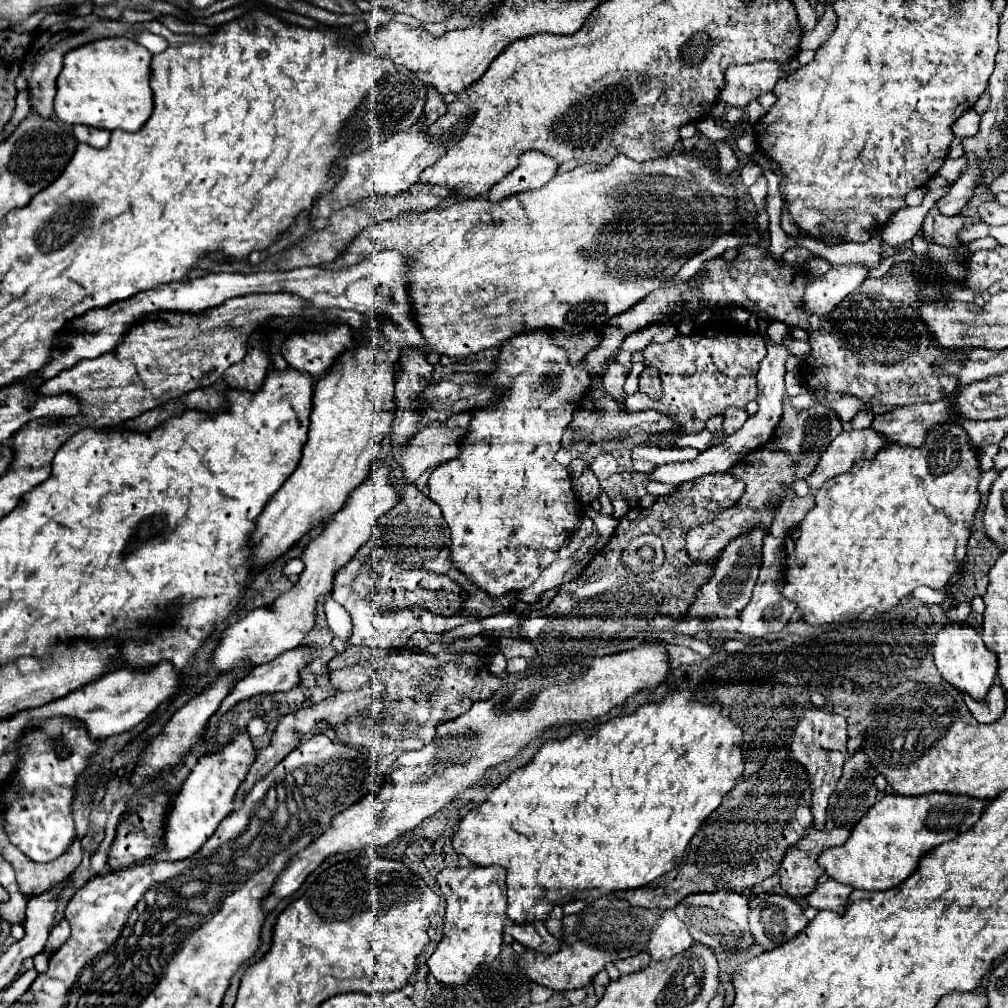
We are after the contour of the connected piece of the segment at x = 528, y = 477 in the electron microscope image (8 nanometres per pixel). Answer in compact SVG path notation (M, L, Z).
M547 328L509 338L499 352L497 368L481 376L483 388L495 392L495 404L471 410L467 436L459 442L459 458L443 462L431 472L429 498L441 506L451 530L451 560L479 588L491 596L529 588L539 574L555 560L541 558L543 552L557 552L577 530L583 508L573 494L571 474L553 456L561 448L561 438L573 412L591 390L591 374L569 364L567 350L561 348Z

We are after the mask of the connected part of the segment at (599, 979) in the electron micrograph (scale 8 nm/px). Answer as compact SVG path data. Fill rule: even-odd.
M601 970L595 978L593 978L593 990L595 990L595 994L597 994L597 998L601 998L603 996L603 992L605 992L605 986L609 984L609 976L607 976L607 972L605 970Z

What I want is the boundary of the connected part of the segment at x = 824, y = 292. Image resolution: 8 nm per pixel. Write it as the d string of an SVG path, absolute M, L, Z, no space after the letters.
M837 266L823 276L807 276L803 308L809 314L831 314L867 278L863 266Z

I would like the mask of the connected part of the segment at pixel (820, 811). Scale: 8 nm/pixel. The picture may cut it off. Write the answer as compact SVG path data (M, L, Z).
M821 708L807 710L805 718L795 728L793 744L791 744L791 756L801 762L811 778L811 790L813 790L813 826L823 826L825 822L825 810L827 800L835 792L837 782L841 778L841 768L847 758L847 720L835 712L827 712Z

